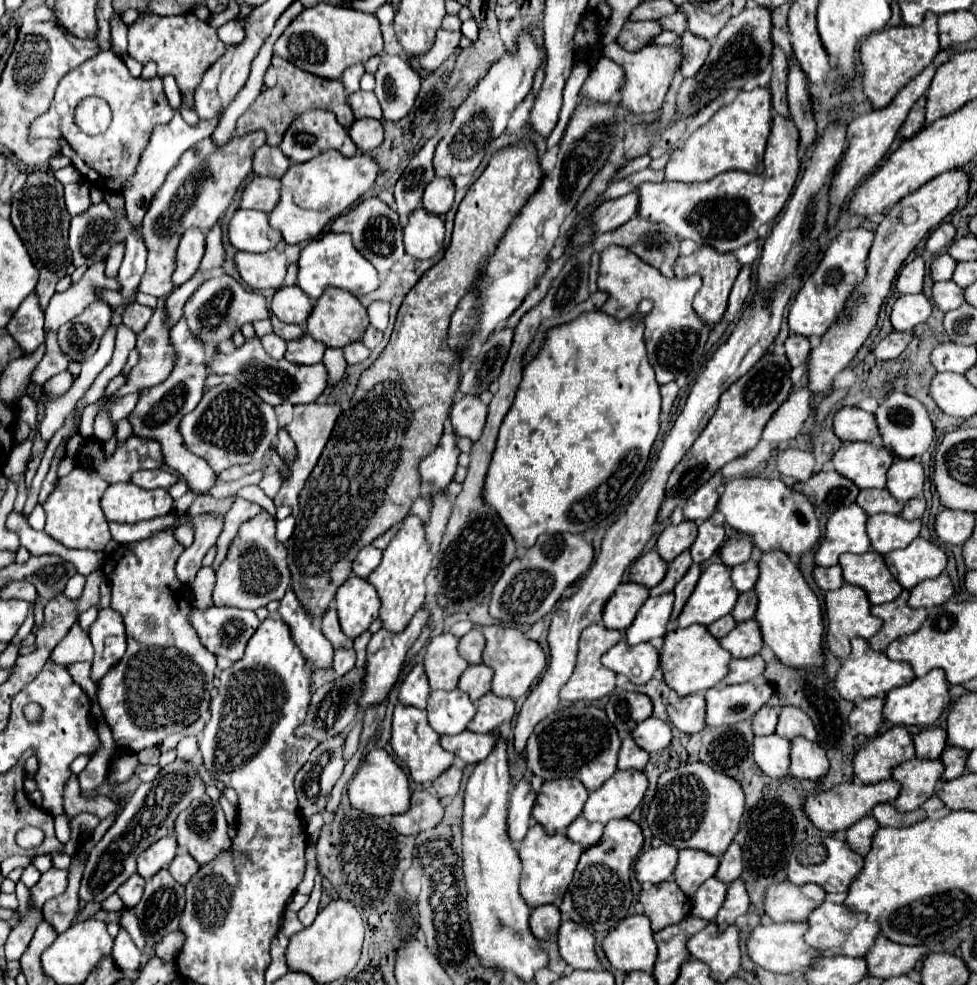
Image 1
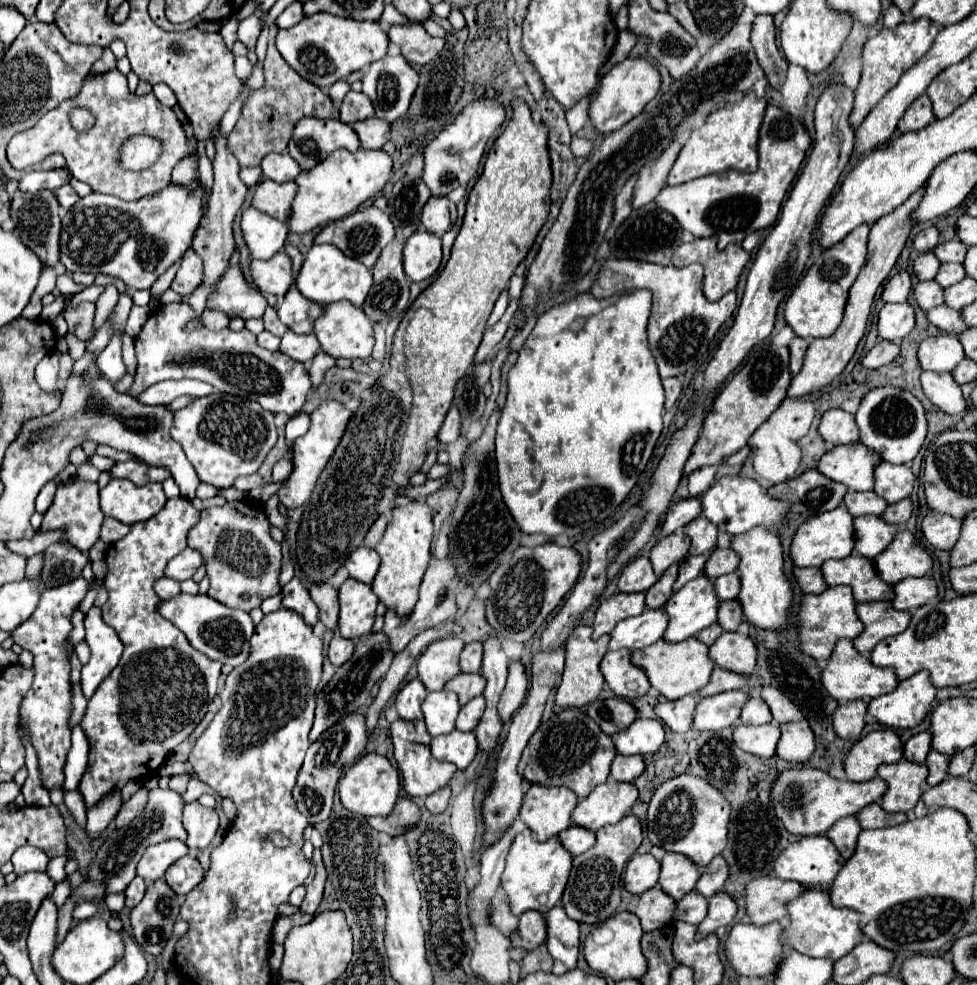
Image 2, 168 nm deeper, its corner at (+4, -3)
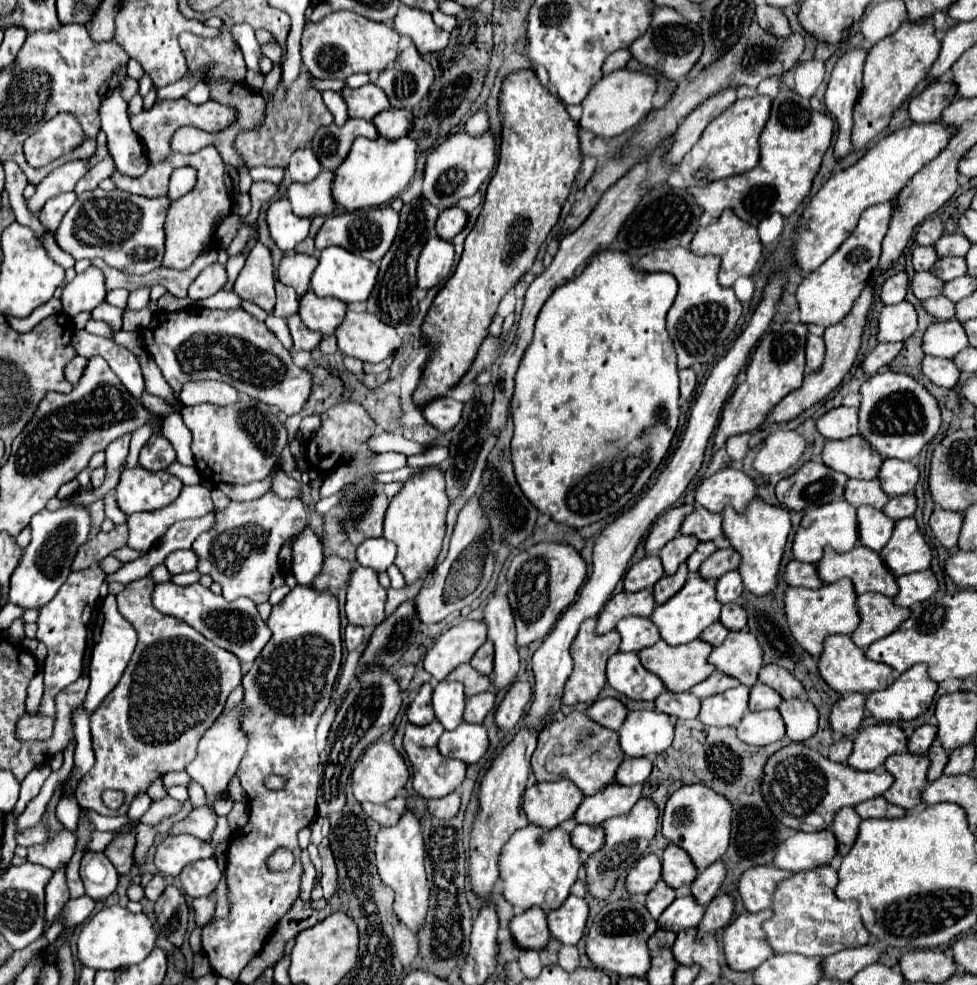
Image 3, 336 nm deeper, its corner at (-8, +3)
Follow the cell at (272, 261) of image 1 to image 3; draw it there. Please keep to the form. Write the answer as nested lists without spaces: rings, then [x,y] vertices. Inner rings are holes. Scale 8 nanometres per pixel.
[[[286,253],[278,265],[278,281],[292,287],[298,297],[308,291],[310,275],[316,269],[318,259],[304,253]]]

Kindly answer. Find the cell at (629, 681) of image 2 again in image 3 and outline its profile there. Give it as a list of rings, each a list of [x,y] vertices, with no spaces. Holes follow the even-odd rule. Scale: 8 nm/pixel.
[[[618,651],[608,659],[606,669],[608,683],[622,695],[630,699],[646,699],[654,701],[660,691],[664,689],[664,683],[654,673],[646,671],[640,663],[638,653],[624,653]]]

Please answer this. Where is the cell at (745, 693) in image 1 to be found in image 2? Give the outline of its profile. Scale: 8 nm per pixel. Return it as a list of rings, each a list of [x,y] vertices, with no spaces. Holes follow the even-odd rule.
[[[726,691],[700,699],[694,713],[694,727],[698,731],[720,731],[736,725],[746,699],[744,691]]]

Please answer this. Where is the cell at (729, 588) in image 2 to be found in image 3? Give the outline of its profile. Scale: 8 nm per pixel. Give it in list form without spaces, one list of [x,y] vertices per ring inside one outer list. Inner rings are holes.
[[[728,571],[728,575],[722,575],[722,579],[716,581],[716,597],[722,603],[736,601],[744,591],[742,577],[738,571]]]

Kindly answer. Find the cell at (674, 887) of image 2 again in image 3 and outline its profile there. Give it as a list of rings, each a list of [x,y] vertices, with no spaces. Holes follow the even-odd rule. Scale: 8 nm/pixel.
[[[672,843],[662,855],[662,879],[664,879],[664,867],[668,867],[666,885],[670,885],[672,889],[692,885],[692,881],[698,875],[698,869],[696,869],[694,861],[690,859],[690,855],[684,849],[680,849],[680,847],[672,845]]]

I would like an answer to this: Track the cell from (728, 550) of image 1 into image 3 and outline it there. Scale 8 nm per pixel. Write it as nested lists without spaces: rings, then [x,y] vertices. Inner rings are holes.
[[[734,547],[728,549],[718,549],[716,553],[712,553],[704,565],[700,567],[700,575],[706,579],[720,579],[724,573],[738,569],[740,565],[740,553]]]

